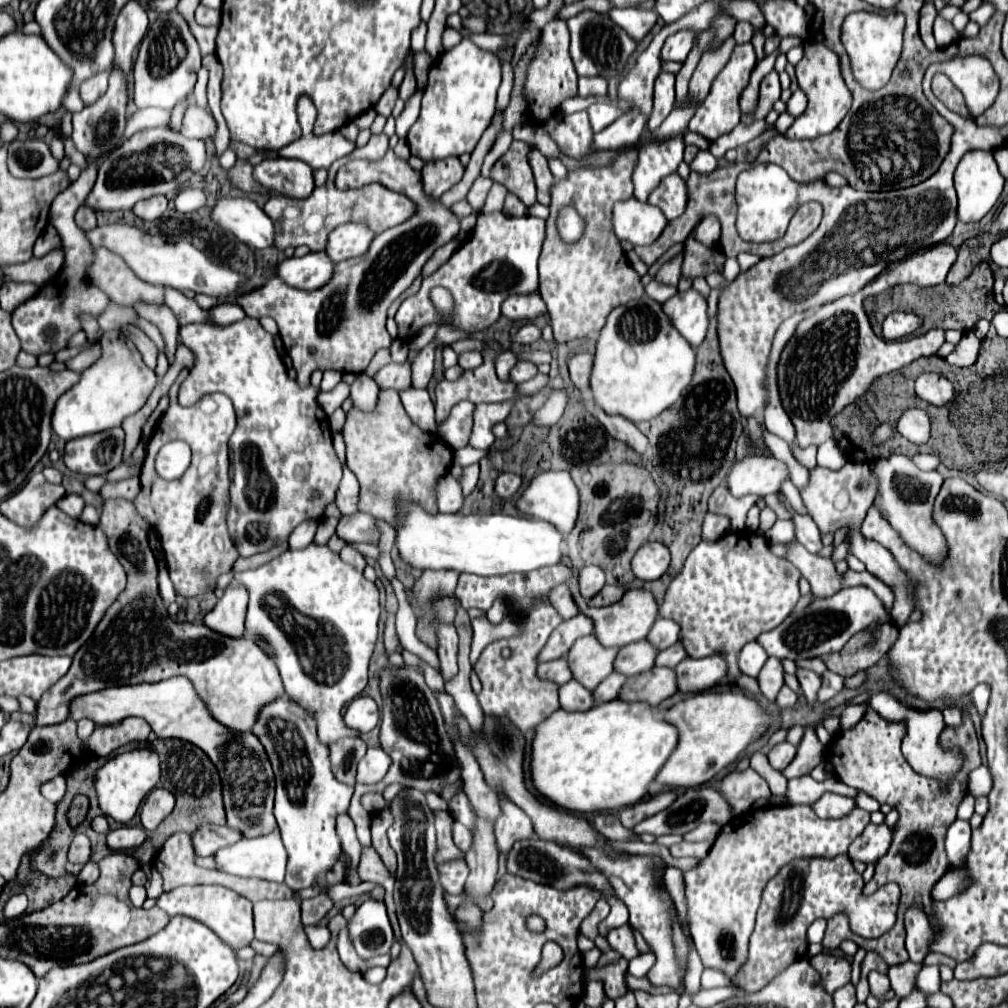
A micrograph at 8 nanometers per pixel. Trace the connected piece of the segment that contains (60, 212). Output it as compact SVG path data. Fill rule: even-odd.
M92 161L68 189L64 189L60 195L56 195L56 201L52 203L52 209L50 209L50 223L54 225L54 229L58 231L58 235L62 239L62 247L66 253L64 267L58 271L56 277L52 277L46 285L42 285L34 297L30 297L22 305L18 305L12 313L12 327L22 343L22 349L36 357L42 353L50 353L50 351L56 353L60 349L66 349L68 339L72 335L76 335L78 331L82 331L80 315L86 313L86 315L92 315L94 319L98 319L98 315L110 303L110 297L106 297L106 293L102 289L98 289L86 273L86 265L90 265L90 261L94 261L94 247L90 245L86 233L80 231L78 225L74 223L74 211L86 201L88 193L92 191L94 181L96 181L96 171L98 171L98 161ZM46 327L56 329L54 339L46 339L46 335L44 335Z

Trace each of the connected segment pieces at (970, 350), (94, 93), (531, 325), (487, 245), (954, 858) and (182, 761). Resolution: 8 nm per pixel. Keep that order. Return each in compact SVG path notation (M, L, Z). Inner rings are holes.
M968 331L956 343L954 351L946 357L946 361L954 367L970 367L978 357L978 349L980 349L980 339L972 331Z
M110 71L98 73L98 75L94 75L92 79L88 79L88 81L84 81L84 83L80 85L80 97L82 97L84 105L92 105L92 103L106 91L108 75L110 75Z
M528 321L528 323L524 323L524 325L518 329L518 333L512 337L512 341L514 341L514 343L524 343L524 345L528 345L528 343L538 341L540 335L542 335L540 325L534 323L534 321Z
M502 213L480 215L468 243L460 245L454 255L440 265L436 273L422 281L416 295L402 301L396 323L398 337L410 341L424 325L440 321L436 309L430 301L432 287L446 287L454 295L456 313L444 323L452 323L466 331L482 331L500 317L500 305L508 295L530 293L539 288L538 260L542 243L546 239L546 221L538 217L508 217Z
M956 819L946 835L946 853L952 867L962 867L966 863L966 853L970 851L970 825L968 821Z
M156 739L150 743L160 755L162 761L162 777L158 787L168 789L176 797L176 811L172 817L176 817L176 829L192 833L202 823L216 823L224 825L224 805L222 805L222 785L218 771L214 769L212 761L198 749L196 745L190 745L188 741L178 739Z

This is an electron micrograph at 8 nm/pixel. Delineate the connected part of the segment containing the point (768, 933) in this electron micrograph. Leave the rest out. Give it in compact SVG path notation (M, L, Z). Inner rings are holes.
M816 857L798 859L784 865L762 891L762 903L756 915L756 927L750 937L748 959L738 977L732 983L744 987L746 993L760 991L774 975L784 971L806 953L806 929L814 919L830 919L836 913L848 913L850 927L854 933L874 939L886 933L896 923L896 911L900 901L900 889L896 883L880 887L874 895L862 893L864 881L852 867L848 857Z

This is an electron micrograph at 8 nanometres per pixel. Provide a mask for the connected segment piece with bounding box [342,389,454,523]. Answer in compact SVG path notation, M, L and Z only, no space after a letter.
M380 389L378 405L366 413L350 409L342 429L346 461L360 481L360 511L392 521L392 497L418 501L426 511L436 513L436 483L452 467L454 449L436 433L422 433L404 411L398 393Z

